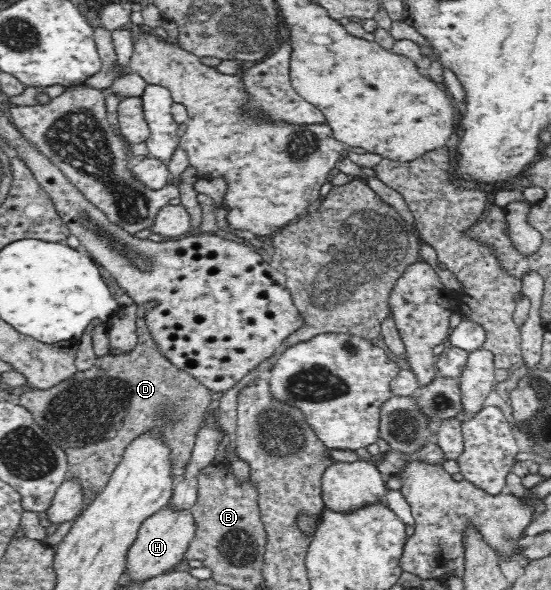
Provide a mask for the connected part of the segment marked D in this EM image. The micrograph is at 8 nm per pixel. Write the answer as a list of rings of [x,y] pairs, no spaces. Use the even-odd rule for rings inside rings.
[[[144,318],[136,321],[138,337],[135,349],[128,354],[111,354],[98,357],[85,371],[74,370],[71,377],[49,389],[27,390],[19,397],[19,405],[25,406],[45,434],[67,455],[68,475],[77,480],[85,495],[97,495],[104,491],[110,476],[123,460],[128,446],[140,436],[162,427],[164,443],[172,449],[170,466],[173,479],[181,481],[187,474],[187,465],[194,449],[196,433],[204,421],[204,414],[211,403],[211,392],[191,375],[177,369],[165,359],[151,339]]]

